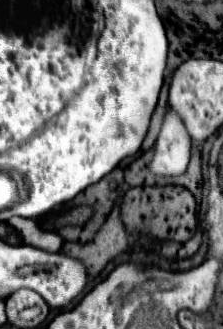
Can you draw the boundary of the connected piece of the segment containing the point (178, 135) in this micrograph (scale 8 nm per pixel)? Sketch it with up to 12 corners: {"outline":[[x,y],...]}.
{"outline":[[167,107],[149,171],[183,175],[193,139]]}

